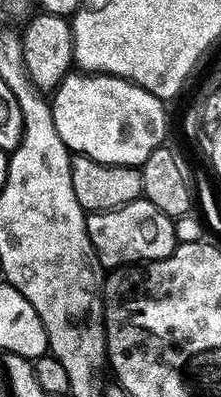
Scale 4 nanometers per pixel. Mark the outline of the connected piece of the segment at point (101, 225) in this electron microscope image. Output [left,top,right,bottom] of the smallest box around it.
[86,198,180,269]

